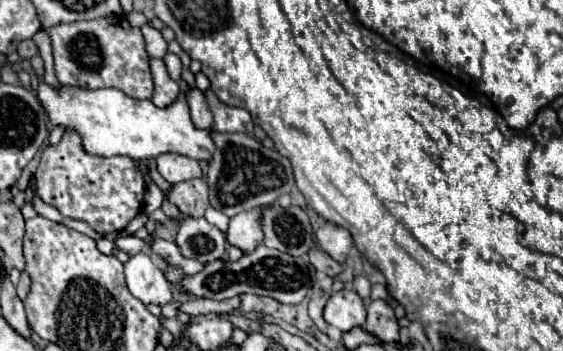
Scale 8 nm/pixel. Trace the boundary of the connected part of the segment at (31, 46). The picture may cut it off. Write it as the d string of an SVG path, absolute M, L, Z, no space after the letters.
M33 39L21 41L21 43L19 43L17 53L19 53L19 57L21 57L21 59L31 59L31 57L37 53L37 45L33 43Z

